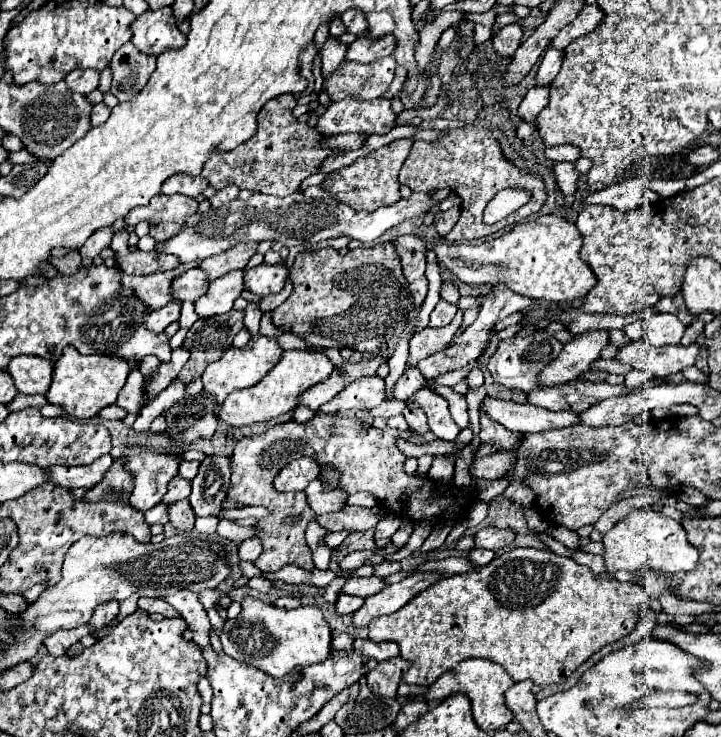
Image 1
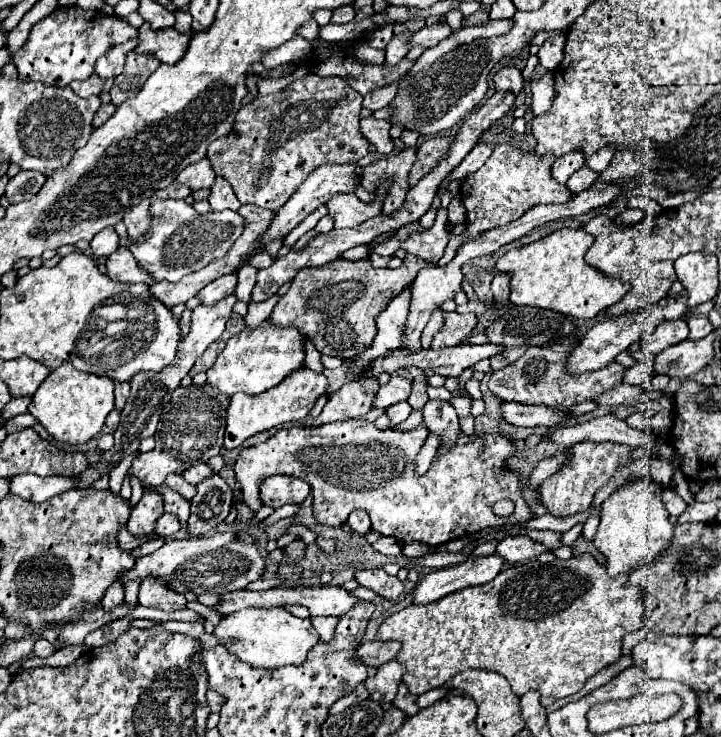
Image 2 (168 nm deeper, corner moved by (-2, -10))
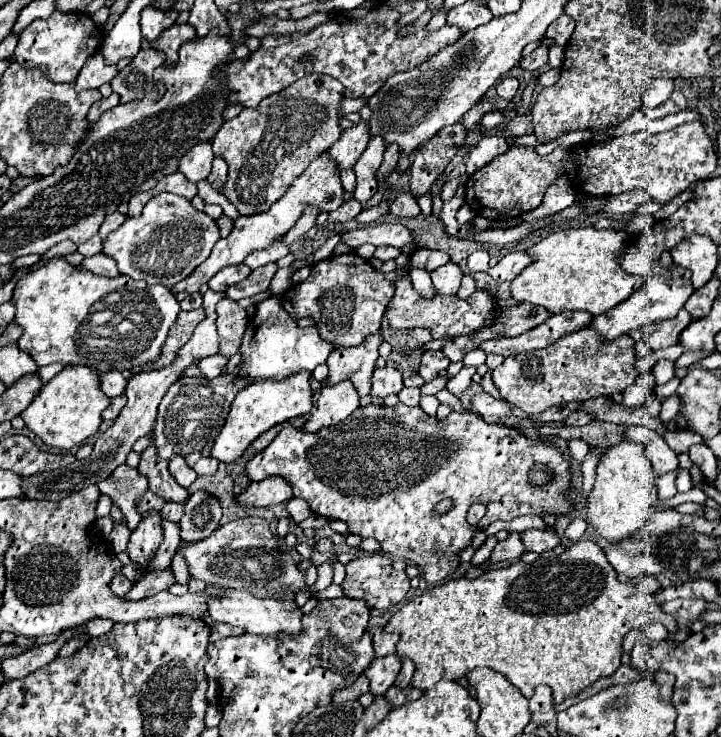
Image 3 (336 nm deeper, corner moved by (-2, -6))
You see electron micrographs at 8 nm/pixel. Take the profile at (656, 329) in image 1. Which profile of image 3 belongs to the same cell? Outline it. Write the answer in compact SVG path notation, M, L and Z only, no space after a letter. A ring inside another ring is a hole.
M681 310L671 320L661 320L661 322L655 322L655 324L647 324L643 328L643 336L651 344L651 350L667 348L667 346L673 346L673 344L679 342L679 336L689 326L689 322L691 322L691 314L687 310Z

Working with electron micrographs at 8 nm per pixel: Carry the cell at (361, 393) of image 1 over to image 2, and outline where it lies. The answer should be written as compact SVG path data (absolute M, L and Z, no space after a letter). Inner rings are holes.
M353 380L349 384L343 384L337 392L333 392L323 406L323 412L315 418L315 426L337 422L337 420L349 420L349 418L361 418L373 408L375 392L379 390L377 380Z

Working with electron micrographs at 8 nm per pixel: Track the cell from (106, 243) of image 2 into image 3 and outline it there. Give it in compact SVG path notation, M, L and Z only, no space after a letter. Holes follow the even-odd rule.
M119 210L117 212L109 212L107 214L107 220L103 220L103 224L101 224L101 228L99 228L99 236L101 238L105 238L109 232L113 232L113 230L117 230L123 222L125 222L125 214L121 214Z

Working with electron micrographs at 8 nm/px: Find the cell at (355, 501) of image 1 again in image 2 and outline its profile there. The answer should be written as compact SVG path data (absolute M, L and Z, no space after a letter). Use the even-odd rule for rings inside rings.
M353 510L347 518L347 524L357 532L357 534L367 534L371 530L369 514L365 510Z

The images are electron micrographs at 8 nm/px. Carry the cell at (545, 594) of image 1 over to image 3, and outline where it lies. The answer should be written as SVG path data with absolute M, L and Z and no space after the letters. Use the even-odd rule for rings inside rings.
M579 540L571 548L565 548L557 558L539 558L531 564L515 562L505 568L489 570L475 580L447 580L443 586L439 584L405 604L389 620L385 630L401 634L397 656L413 660L413 688L429 690L443 676L447 680L459 680L473 668L487 666L503 674L525 698L531 698L539 684L551 686L555 704L561 704L565 698L577 696L599 678L615 674L621 666L623 638L629 630L661 622L669 628L669 638L677 634L677 622L655 604L653 592L657 588L661 588L661 584L647 580L647 576L643 576L643 580L619 582L617 572L607 562L603 550L591 540Z

